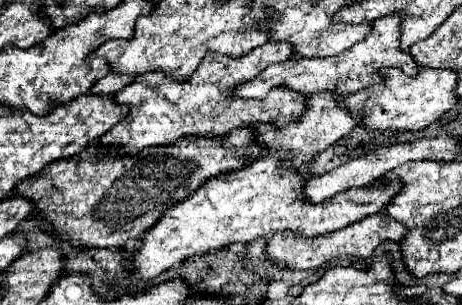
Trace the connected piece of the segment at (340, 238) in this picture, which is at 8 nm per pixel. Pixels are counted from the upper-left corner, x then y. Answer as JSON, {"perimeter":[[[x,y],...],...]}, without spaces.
{"perimeter":[[[371,214],[359,222],[353,222],[341,230],[335,230],[331,234],[323,234],[323,236],[315,236],[315,238],[305,238],[305,236],[295,236],[295,232],[277,232],[269,238],[269,244],[265,248],[269,260],[273,260],[279,266],[287,266],[287,268],[297,268],[297,270],[309,270],[309,268],[317,268],[327,264],[329,260],[337,258],[337,256],[361,256],[367,258],[373,254],[373,250],[383,242],[383,240],[403,240],[403,236],[407,234],[407,226],[399,224],[397,220],[393,220],[387,214]]]}

